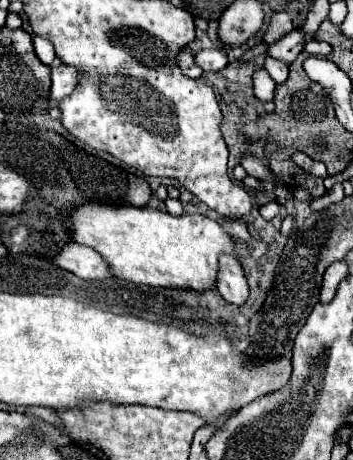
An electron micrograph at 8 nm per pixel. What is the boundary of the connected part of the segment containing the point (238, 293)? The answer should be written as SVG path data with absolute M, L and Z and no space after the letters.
M223 257L223 269L219 269L217 289L227 303L243 305L249 297L249 285L243 275L241 265L235 265L231 257Z

